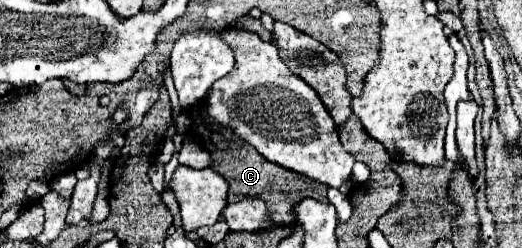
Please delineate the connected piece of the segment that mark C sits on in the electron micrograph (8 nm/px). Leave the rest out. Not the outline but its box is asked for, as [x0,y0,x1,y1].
[188,101,328,225]

